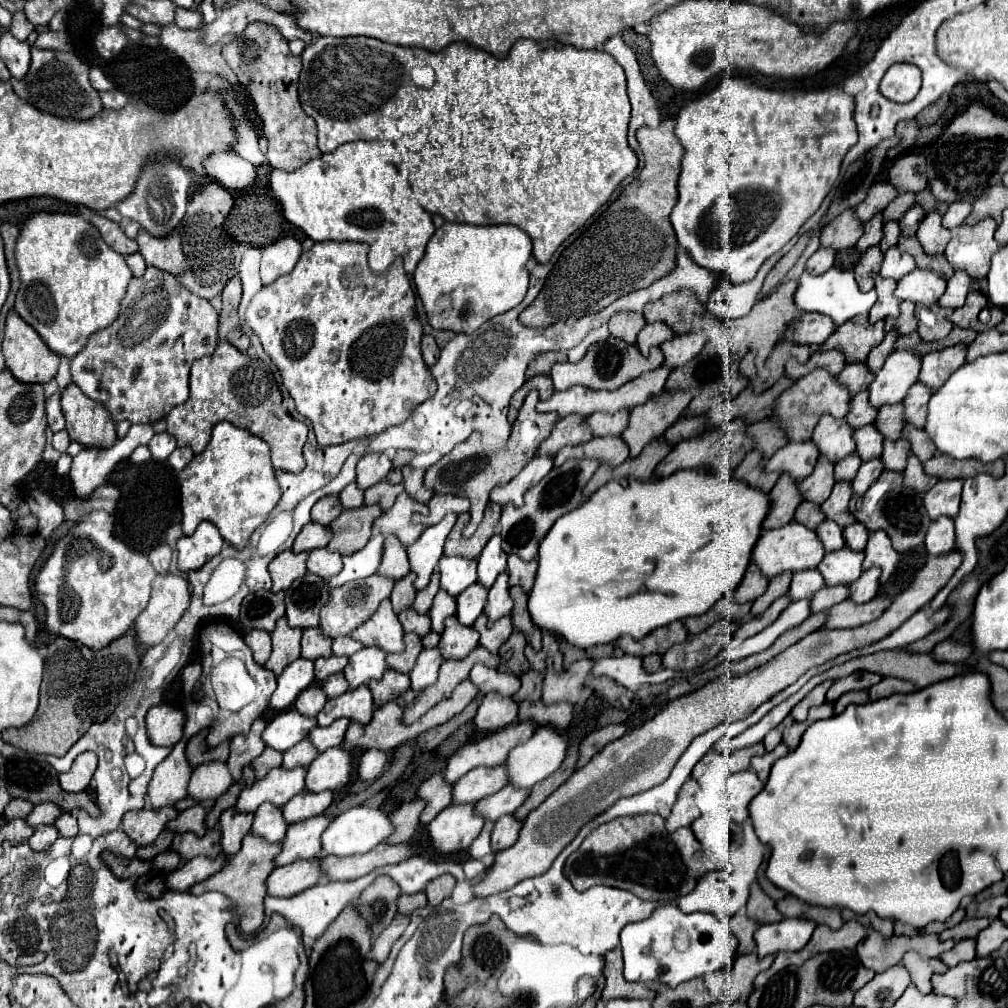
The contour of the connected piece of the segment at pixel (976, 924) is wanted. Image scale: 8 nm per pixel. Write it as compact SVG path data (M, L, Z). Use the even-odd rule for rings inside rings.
M967 919L967 921L961 921L957 927L953 929L945 929L939 939L955 939L955 941L961 941L961 939L975 939L979 935L979 931L983 931L985 927L989 925L989 919Z

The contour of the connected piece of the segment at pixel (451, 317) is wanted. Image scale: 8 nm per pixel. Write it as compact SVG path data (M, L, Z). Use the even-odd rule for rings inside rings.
M443 223L429 239L425 257L413 273L413 281L431 327L469 335L495 315L503 315L517 307L525 299L529 287L529 257L531 239L515 225ZM441 293L451 293L453 297L453 309L449 315L441 315L435 305Z

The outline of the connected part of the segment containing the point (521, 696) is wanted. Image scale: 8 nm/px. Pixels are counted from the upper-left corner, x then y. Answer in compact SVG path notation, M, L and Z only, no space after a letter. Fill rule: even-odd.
M527 671L521 677L521 689L513 695L513 699L517 703L521 701L531 701L537 703L541 699L541 687L543 687L543 673L537 671Z

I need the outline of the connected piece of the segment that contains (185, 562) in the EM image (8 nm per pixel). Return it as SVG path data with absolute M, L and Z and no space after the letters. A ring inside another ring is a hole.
M209 521L199 523L195 533L191 537L181 537L177 541L179 551L179 571L187 573L193 569L203 567L209 559L221 553L223 549L223 537L219 535L217 527Z

